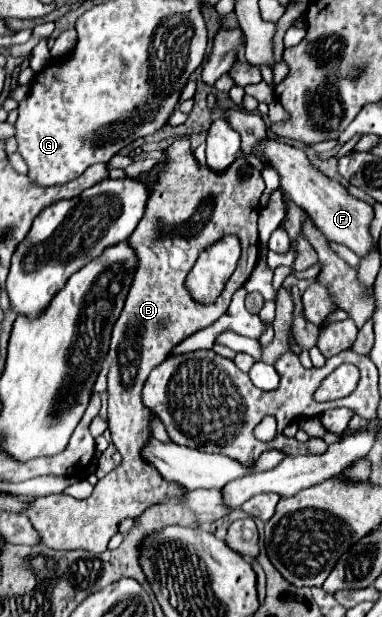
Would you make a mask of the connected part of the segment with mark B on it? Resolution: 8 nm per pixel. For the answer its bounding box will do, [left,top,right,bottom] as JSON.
[28,138,266,552]

